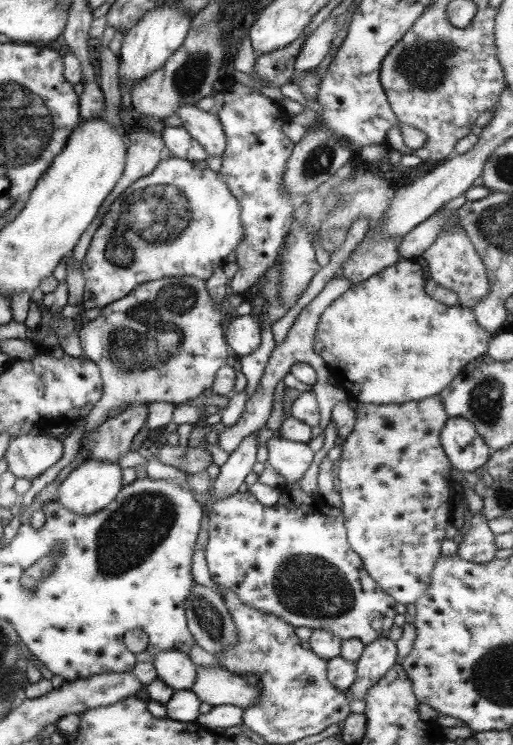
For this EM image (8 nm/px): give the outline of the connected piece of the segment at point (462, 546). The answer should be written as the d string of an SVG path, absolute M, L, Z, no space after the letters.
M482 512L476 515L471 513L469 518L468 529L462 534L456 555L461 557L461 560L481 564L494 557L494 535L489 531L488 520Z

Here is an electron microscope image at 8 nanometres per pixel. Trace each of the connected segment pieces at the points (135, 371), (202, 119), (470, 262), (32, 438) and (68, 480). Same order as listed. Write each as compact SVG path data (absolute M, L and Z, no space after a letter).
M192 276L165 277L138 285L128 296L123 296L120 300L115 300L112 304L101 309L97 317L78 329L78 337L82 348L82 356L91 362L94 362L94 365L97 366L103 385L100 399L93 405L89 414L84 418L83 435L81 440L79 440L80 447L85 443L85 439L89 437L91 430L95 430L108 418L108 412L111 411L112 408L136 402L142 402L147 405L150 402L157 401L170 402L176 405L186 402L186 400L191 398L198 398L204 390L207 390L207 388L212 385L216 370L219 370L221 366L225 365L225 358L232 354L224 339L224 334L221 331L221 312L219 311L219 308L215 306L215 302L208 296L204 281L199 280L198 278L193 278Z
M186 104L175 108L173 116L179 118L187 134L203 147L207 158L223 154L226 146L224 132L219 119L210 111Z
M455 225L445 229L435 238L420 256L427 263L426 276L432 278L440 287L455 293L457 306L468 308L472 312L472 306L483 298L487 298L487 292L489 292L489 281L487 281L484 264L461 226Z
M28 430L13 436L5 448L6 469L15 477L33 479L52 464L62 453L62 442L48 434L31 434Z
M87 458L71 470L69 474L59 483L54 500L67 511L78 515L90 515L105 508L119 492L122 487L122 469L117 462L107 462Z

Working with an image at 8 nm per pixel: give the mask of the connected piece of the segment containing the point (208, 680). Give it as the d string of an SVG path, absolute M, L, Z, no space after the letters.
M196 666L195 682L190 692L195 694L199 703L209 707L229 704L242 710L259 702L259 687L249 677L230 674L219 668Z

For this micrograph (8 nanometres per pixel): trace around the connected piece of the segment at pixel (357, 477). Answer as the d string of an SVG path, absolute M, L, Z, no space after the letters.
M438 395L430 396L419 401L406 402L403 404L363 404L357 403L357 409L354 410L355 422L349 436L345 438L341 445L341 453L338 458L338 465L335 468L335 478L339 485L337 492L340 501L337 503L340 511L343 513L344 527L346 528L346 541L349 546L358 554L363 563L367 574L381 587L394 601L404 606L415 602L429 584L429 573L433 568L435 559L440 554L440 546L445 539L443 528L450 524L449 513L452 511L454 502L448 491L449 471L451 470L449 461L439 445L439 432L448 417L445 414L443 405Z

